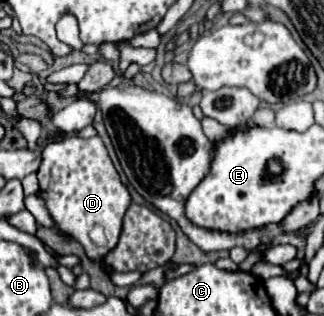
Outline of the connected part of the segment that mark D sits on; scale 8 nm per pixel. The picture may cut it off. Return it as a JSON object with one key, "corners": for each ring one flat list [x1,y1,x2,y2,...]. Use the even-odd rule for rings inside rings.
{"corners":[[72,135,62,141,52,141,42,147,42,161,36,171,38,175,38,197,44,199,54,225,60,227,64,233,78,239,86,255,94,261,104,257,112,245,116,245,122,229,122,219,132,203,128,189,122,185,118,171,112,165,112,159,102,143,100,137,84,139,78,135],[94,225,104,227,106,233,106,247,96,247,88,233]]}

